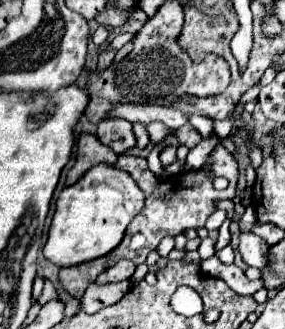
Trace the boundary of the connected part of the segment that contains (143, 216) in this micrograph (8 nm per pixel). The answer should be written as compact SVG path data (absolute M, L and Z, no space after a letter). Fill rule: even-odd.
M220 143L218 147L214 147L214 151L210 153L210 173L206 169L196 169L196 171L182 171L176 177L170 179L158 179L146 159L142 157L132 157L132 155L120 155L116 161L118 167L126 169L134 181L138 183L138 187L144 191L146 195L146 205L142 209L142 213L138 217L134 217L134 221L128 225L122 243L118 245L118 249L112 249L112 253L108 253L106 257L98 257L94 261L82 263L82 265L74 265L74 267L62 267L60 269L60 283L64 285L64 289L68 293L72 293L74 297L82 297L84 291L88 289L90 283L96 281L96 277L108 269L110 265L114 265L120 259L130 259L134 265L140 265L146 261L146 255L158 247L160 239L166 235L180 235L186 229L200 229L206 225L206 219L216 211L216 203L224 201L224 199L234 199L236 197L236 183L238 183L238 161L234 159L234 155ZM214 177L226 177L228 179L228 187L218 191L214 189L212 181Z

